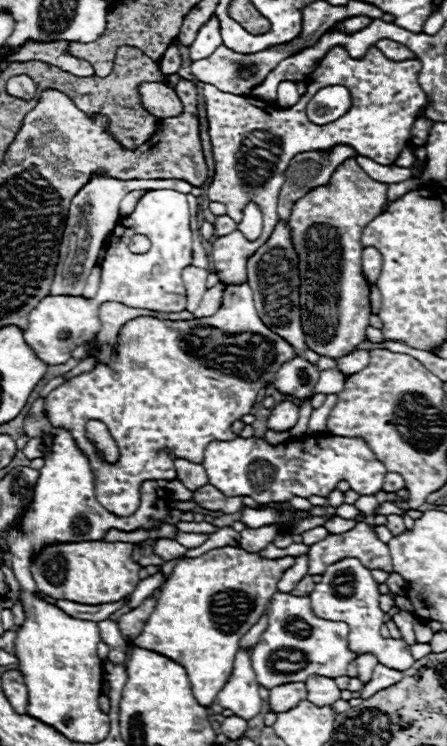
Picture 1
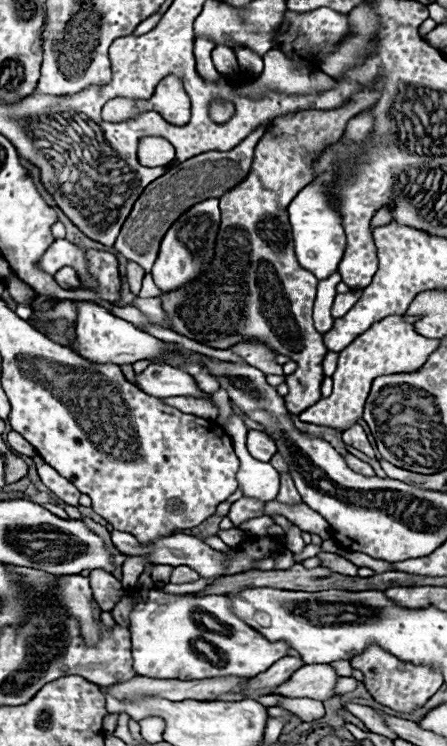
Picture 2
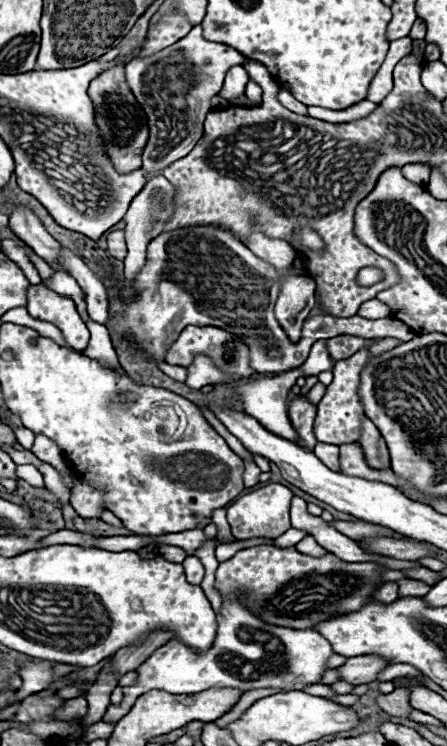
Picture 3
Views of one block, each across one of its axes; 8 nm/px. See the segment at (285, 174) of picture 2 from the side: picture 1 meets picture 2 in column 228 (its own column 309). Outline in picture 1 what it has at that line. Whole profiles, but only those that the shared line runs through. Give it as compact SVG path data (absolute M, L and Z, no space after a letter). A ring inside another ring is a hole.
M348 158L334 170L330 182L310 190L302 196L290 214L290 228L292 228L292 244L300 258L300 312L302 312L302 330L306 338L306 346L320 356L328 358L342 358L350 354L362 340L364 330L368 326L370 312L370 284L362 276L362 230L370 220L374 220L386 204L386 190L388 184L372 180L356 162L356 158Z

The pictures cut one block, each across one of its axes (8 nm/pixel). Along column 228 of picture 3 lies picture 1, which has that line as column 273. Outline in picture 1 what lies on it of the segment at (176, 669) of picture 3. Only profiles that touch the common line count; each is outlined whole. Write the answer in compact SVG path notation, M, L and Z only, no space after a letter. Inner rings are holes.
M276 592L268 606L268 628L262 632L252 650L252 668L256 680L264 688L274 688L288 682L306 682L308 676L346 676L346 668L356 656L348 650L348 626L316 618L310 608L310 598Z

